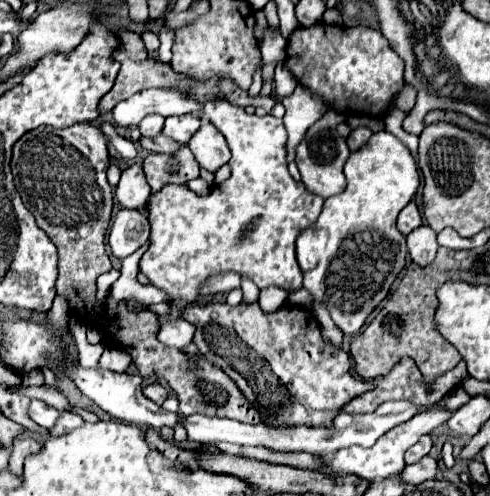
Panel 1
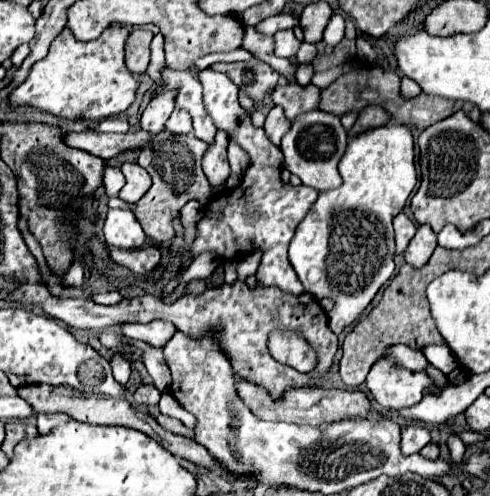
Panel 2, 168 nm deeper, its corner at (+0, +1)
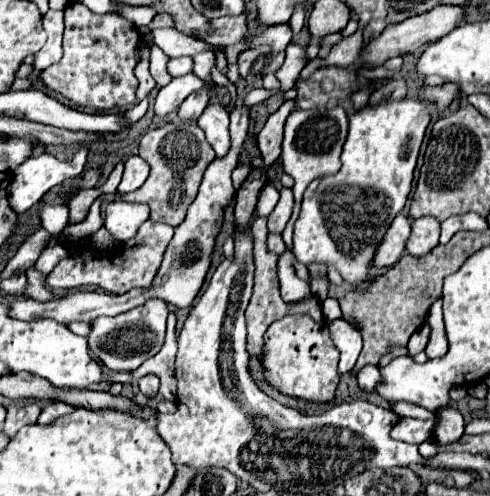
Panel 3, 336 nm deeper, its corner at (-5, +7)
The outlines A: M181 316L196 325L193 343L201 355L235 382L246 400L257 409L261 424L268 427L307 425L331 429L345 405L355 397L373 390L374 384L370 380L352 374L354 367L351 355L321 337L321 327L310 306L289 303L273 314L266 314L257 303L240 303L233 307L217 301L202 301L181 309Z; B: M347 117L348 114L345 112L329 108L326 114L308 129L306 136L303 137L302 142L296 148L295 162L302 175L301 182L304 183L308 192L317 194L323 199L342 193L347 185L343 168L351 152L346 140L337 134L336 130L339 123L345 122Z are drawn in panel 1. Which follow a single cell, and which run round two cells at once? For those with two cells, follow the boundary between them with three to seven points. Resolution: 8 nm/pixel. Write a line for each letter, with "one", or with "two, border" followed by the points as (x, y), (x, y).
A: one
B: one

